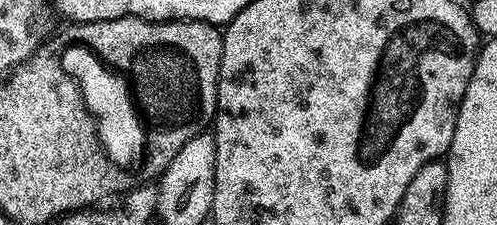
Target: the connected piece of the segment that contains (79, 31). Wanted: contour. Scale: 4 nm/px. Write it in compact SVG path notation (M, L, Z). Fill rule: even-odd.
M113 18L112 20L100 20L99 22L79 22L68 26L73 38L87 46L95 56L102 59L110 69L125 75L132 87L133 97L136 99L137 109L156 108L156 114L146 117L144 120L170 120L172 136L164 144L156 142L152 148L154 160L143 157L140 166L146 170L150 178L157 179L176 160L176 152L188 144L197 134L203 133L202 126L211 121L218 108L218 78L220 60L223 54L223 33L213 24L202 21L188 21L186 19L173 22L151 22L148 18Z

